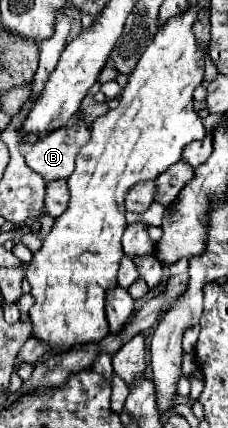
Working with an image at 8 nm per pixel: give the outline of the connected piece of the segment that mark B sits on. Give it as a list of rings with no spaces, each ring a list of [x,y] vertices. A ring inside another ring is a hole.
[[[80,113],[68,121],[66,127],[42,137],[26,155],[26,165],[34,169],[46,183],[68,179],[74,171],[74,159],[82,145],[90,141],[90,127],[84,125]]]

